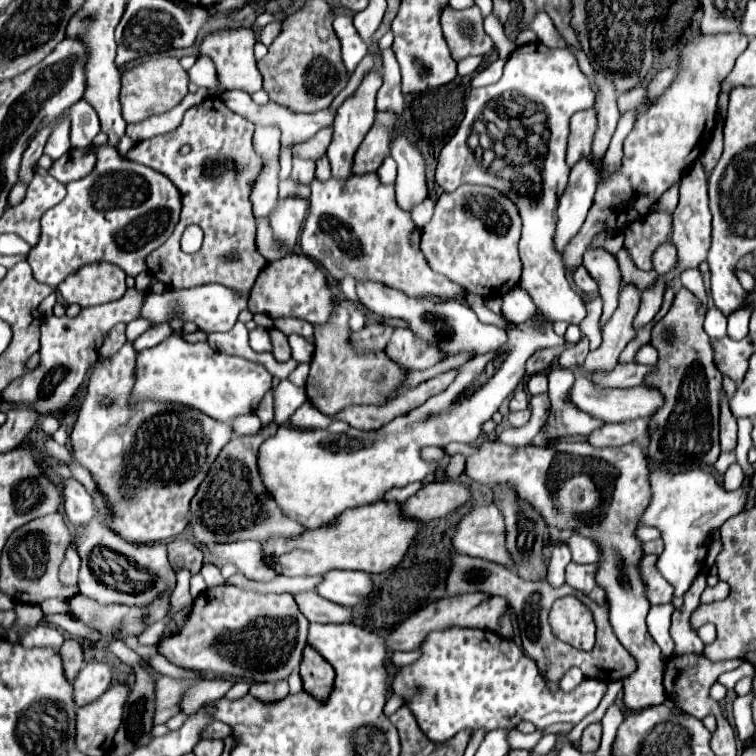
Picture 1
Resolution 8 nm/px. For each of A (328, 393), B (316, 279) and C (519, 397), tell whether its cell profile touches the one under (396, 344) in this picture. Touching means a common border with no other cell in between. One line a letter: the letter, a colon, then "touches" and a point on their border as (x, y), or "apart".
A: touches (394, 362)
B: apart
C: apart

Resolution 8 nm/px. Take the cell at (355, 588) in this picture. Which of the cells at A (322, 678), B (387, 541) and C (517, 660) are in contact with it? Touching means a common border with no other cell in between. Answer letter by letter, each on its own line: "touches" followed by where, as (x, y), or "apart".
A: apart
B: touches (346, 569)
C: apart

